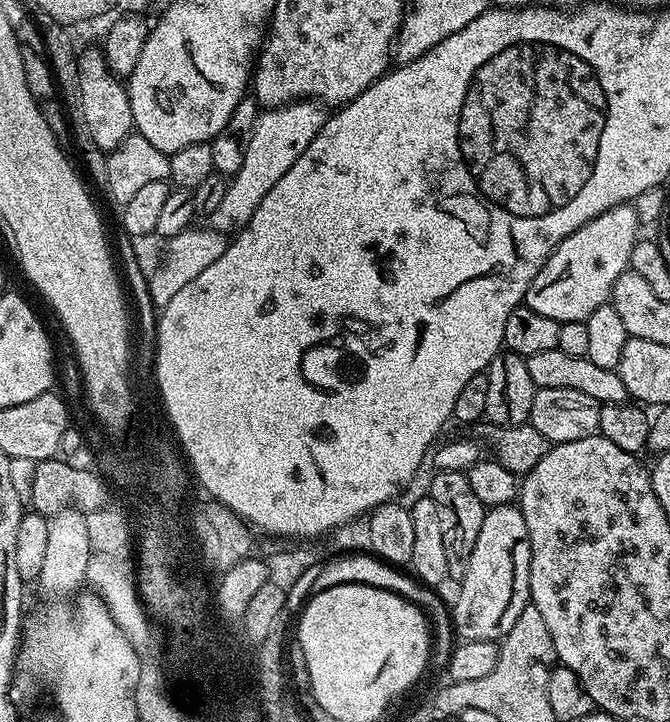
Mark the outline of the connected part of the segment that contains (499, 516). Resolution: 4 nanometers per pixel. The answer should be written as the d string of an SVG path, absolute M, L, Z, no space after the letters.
M515 503L503 504L497 508L489 508L482 518L482 530L478 530L478 542L474 542L474 554L470 554L470 562L466 566L466 574L458 582L460 593L456 596L456 605L451 605L452 626L455 635L461 641L491 640L499 642L518 622L518 614L529 604L530 597L530 534L526 530L526 518L522 518L519 507Z

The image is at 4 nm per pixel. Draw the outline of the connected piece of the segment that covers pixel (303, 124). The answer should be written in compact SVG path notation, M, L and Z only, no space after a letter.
M293 102L282 108L264 108L257 115L242 170L238 170L228 180L228 187L232 189L232 208L228 208L228 234L239 232L250 222L250 218L254 218L254 210L262 206L262 198L274 190L278 178L282 178L282 174L286 174L286 170L298 162L302 150L314 142L325 119L325 109L316 102Z

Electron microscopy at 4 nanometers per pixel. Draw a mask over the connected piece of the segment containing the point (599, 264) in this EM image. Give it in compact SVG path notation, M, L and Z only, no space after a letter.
M631 203L620 204L617 208L598 214L593 220L586 222L586 226L574 230L574 234L570 234L552 251L542 270L538 270L538 274L524 291L523 307L535 310L537 314L543 314L545 318L554 318L559 324L579 320L587 322L590 314L598 310L598 306L609 303L618 274L629 271L630 254L641 235L640 231L642 231L642 225Z

